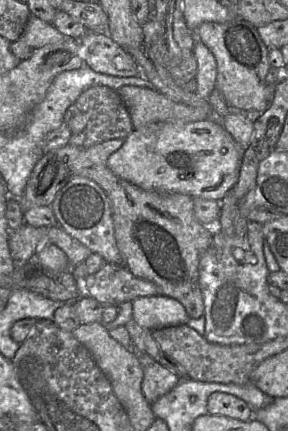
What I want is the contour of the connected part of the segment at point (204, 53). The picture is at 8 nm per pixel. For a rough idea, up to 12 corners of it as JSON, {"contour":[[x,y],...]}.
{"contour":[[198,39],[194,92],[207,100],[217,86],[216,60]]}

